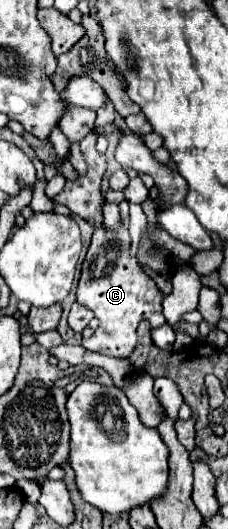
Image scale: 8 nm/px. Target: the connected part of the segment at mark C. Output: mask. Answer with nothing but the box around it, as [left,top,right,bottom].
[76,218,166,358]

